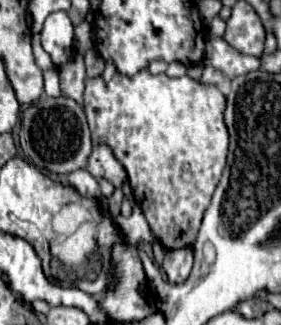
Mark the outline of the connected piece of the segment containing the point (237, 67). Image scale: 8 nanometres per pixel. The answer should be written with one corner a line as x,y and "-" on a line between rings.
208,38
202,62
206,66
220,68
226,78
236,78
260,68
260,58
250,54
238,54
238,50
234,50
224,38

